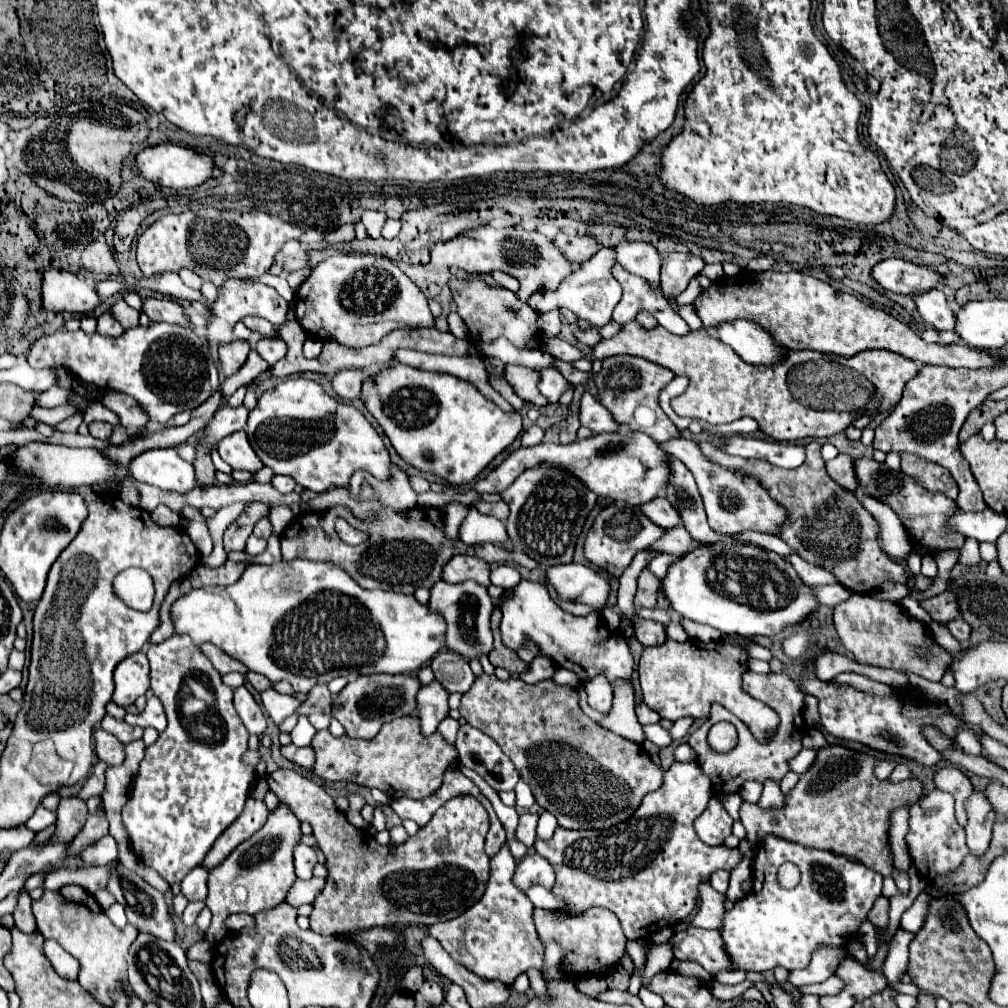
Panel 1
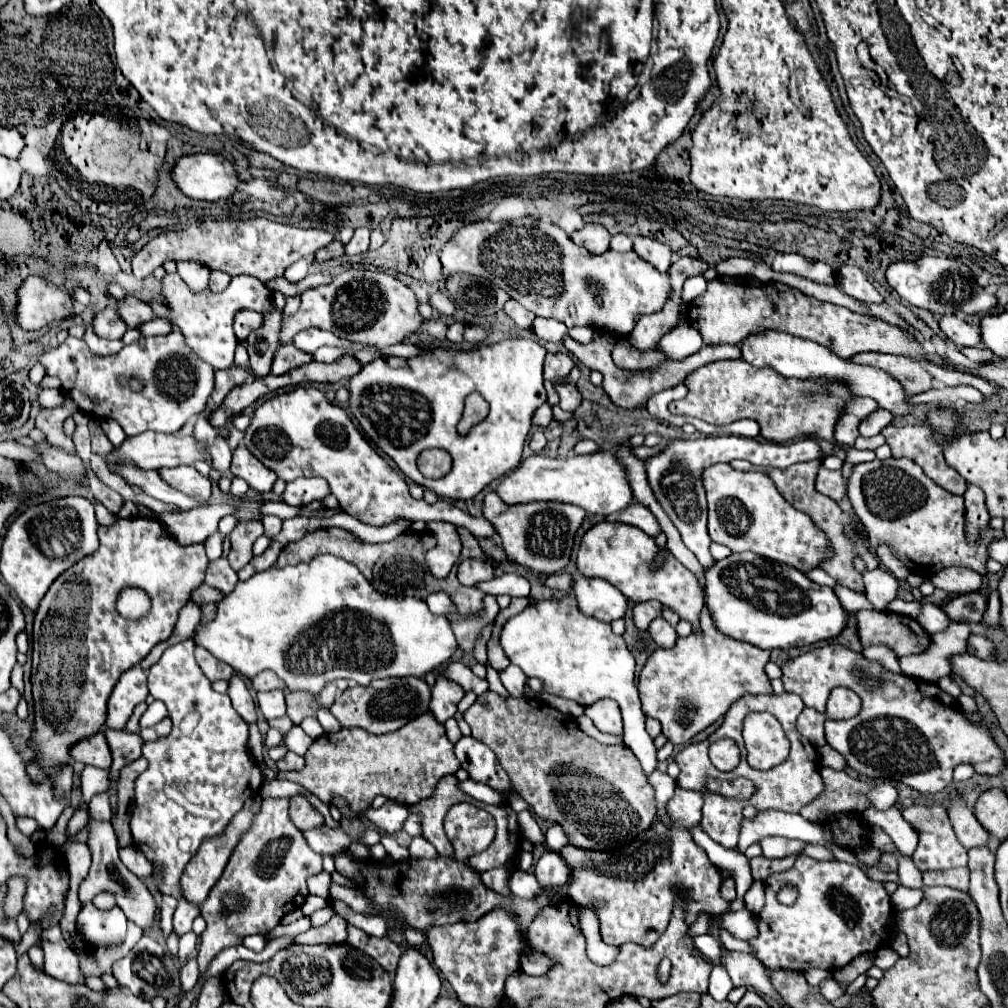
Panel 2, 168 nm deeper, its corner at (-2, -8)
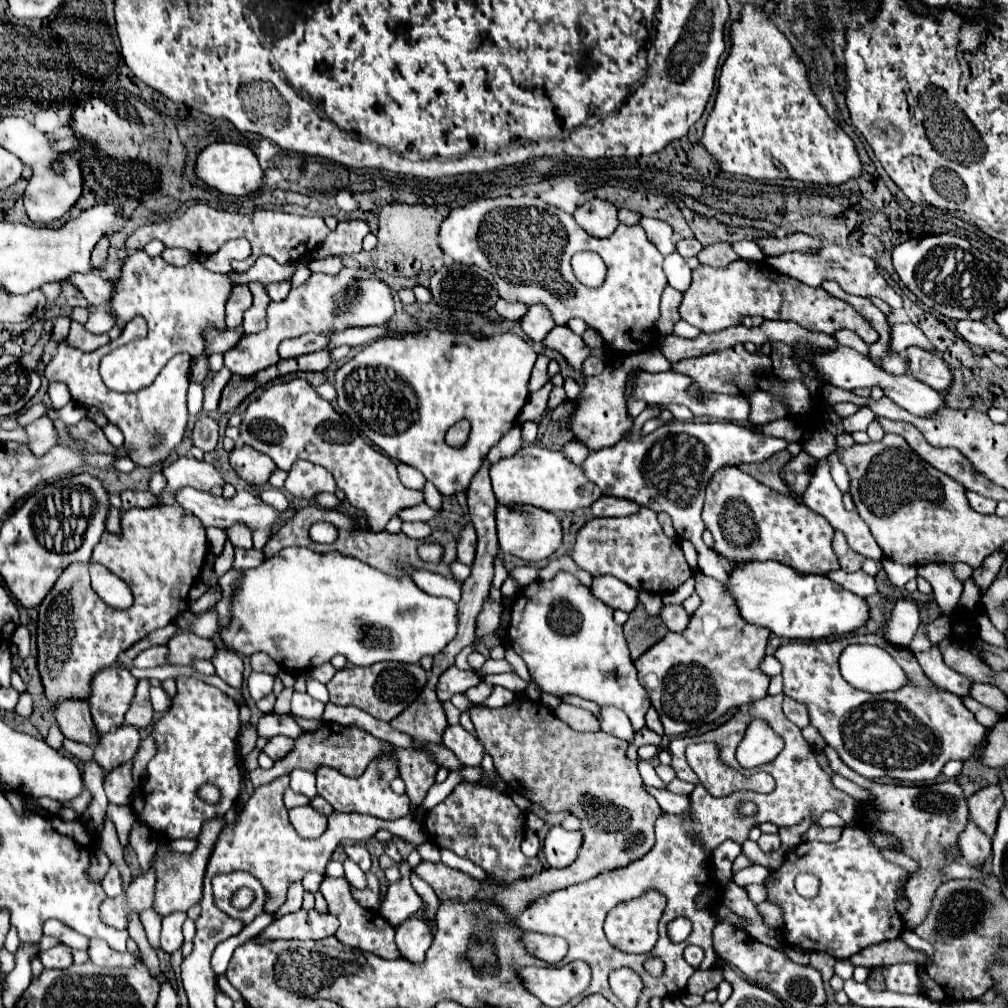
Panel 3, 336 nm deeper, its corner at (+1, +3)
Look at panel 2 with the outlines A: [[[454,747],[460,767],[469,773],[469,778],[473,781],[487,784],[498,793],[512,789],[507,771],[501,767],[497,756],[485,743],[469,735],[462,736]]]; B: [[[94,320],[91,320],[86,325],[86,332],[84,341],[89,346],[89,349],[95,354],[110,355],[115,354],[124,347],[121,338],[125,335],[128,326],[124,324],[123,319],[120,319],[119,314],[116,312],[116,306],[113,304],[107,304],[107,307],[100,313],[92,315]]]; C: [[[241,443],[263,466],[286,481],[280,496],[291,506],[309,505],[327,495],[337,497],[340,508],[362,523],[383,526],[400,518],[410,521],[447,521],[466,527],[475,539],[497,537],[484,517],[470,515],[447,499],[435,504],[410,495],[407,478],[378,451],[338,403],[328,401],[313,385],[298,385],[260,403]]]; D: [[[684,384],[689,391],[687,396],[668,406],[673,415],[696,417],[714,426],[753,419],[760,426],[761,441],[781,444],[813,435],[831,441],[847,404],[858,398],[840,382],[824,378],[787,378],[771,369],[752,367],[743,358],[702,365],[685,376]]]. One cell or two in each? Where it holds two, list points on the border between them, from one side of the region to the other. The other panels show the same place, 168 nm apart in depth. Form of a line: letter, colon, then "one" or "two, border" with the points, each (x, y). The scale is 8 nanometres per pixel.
A: one
B: two, border (90, 322), (93, 329), (102, 338), (120, 339)
C: two, border (286, 482), (299, 477), (321, 476), (326, 480), (330, 492)
D: one

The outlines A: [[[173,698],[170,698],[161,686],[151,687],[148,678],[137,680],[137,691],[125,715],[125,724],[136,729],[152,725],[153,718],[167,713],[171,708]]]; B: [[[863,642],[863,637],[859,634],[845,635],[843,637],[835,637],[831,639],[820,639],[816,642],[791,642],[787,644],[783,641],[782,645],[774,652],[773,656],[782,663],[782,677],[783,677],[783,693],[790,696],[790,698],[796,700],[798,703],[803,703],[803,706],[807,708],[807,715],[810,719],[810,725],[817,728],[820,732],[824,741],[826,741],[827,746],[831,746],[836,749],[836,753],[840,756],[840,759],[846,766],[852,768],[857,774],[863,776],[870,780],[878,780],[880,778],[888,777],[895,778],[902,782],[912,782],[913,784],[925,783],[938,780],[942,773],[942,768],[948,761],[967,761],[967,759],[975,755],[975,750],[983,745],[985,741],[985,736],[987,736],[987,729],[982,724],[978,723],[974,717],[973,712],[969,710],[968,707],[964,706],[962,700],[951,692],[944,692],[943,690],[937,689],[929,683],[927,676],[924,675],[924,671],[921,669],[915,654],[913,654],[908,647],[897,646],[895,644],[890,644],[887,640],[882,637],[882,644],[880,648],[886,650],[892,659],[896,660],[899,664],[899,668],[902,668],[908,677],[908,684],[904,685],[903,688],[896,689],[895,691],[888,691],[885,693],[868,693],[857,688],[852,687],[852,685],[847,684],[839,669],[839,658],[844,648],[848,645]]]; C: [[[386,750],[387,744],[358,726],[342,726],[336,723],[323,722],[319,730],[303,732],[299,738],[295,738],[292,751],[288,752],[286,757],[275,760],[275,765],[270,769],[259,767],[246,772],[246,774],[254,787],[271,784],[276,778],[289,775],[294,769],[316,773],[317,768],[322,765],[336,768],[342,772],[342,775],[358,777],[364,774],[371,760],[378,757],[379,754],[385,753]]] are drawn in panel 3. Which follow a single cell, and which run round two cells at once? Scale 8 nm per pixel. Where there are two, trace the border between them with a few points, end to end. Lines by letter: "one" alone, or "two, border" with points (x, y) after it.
A: two, border (150, 686), (148, 690), (149, 699), (152, 710), (156, 715)
B: one
C: one

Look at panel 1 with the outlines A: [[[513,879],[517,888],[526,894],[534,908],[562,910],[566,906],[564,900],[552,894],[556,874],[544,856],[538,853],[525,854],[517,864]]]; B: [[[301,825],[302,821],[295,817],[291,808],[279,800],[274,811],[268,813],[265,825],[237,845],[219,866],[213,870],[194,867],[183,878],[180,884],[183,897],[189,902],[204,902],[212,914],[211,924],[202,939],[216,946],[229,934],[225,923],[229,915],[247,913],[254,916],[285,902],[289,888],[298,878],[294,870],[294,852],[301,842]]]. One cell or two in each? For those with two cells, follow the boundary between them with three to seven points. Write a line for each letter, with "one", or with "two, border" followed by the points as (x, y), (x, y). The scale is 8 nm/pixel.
A: two, border (551, 890), (538, 883), (533, 883), (525, 892)
B: two, border (210, 870), (206, 879), (207, 893), (204, 902)

